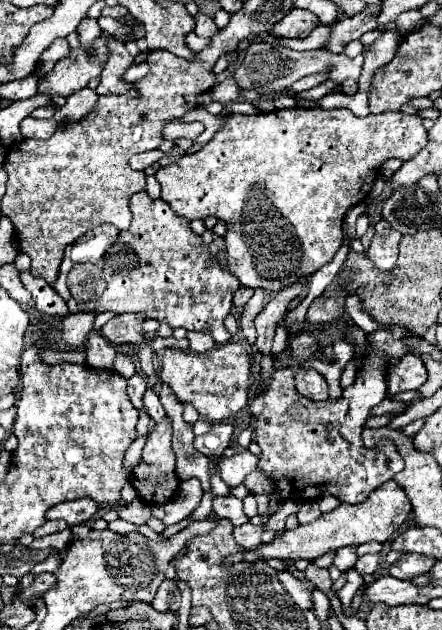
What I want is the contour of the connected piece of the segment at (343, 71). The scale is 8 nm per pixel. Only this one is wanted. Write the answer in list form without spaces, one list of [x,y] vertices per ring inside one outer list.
[[[254,41],[246,49],[244,61],[236,67],[234,79],[240,89],[252,89],[260,97],[270,97],[270,95],[274,95],[278,91],[288,89],[292,83],[296,83],[298,79],[302,79],[306,75],[314,75],[314,73],[326,71],[326,67],[332,69],[330,71],[330,79],[336,81],[338,85],[344,79],[356,79],[358,81],[358,61],[362,61],[362,59],[364,59],[364,53],[354,57],[354,59],[350,59],[344,53],[342,55],[334,55],[334,53],[328,53],[326,49],[314,49],[314,51],[300,51],[298,53],[298,51],[292,51],[292,49],[280,47],[280,45]]]

